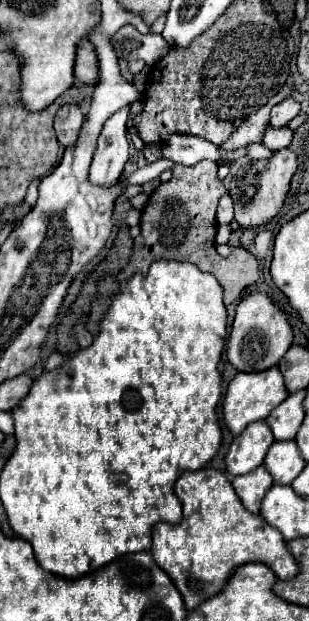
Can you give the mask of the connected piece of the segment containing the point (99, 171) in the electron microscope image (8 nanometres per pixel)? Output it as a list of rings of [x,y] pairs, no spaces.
[[[122,108],[112,114],[98,138],[98,148],[90,166],[90,180],[94,184],[110,186],[118,180],[128,160],[128,138],[126,138],[126,122],[130,108]]]

